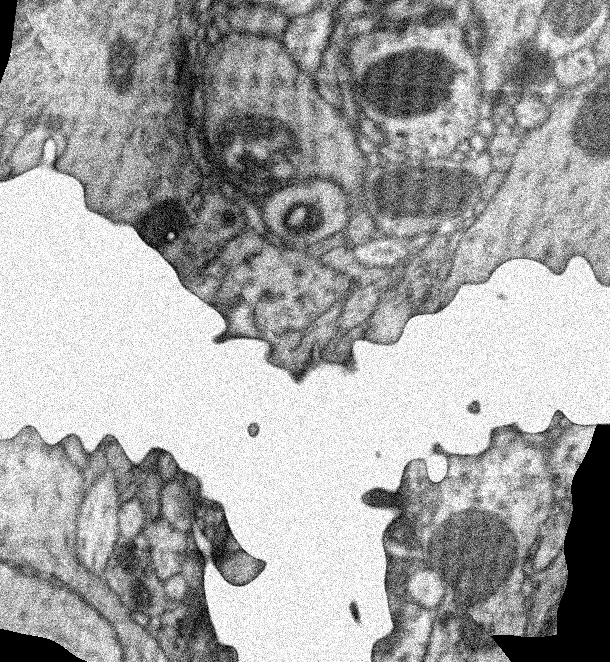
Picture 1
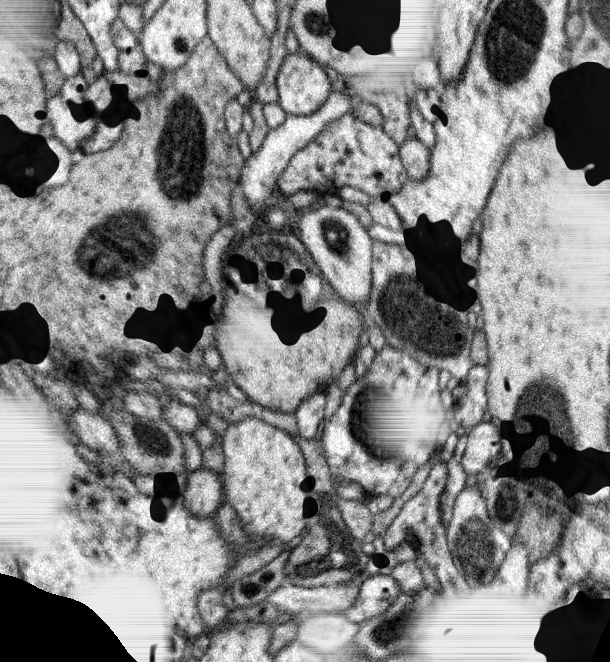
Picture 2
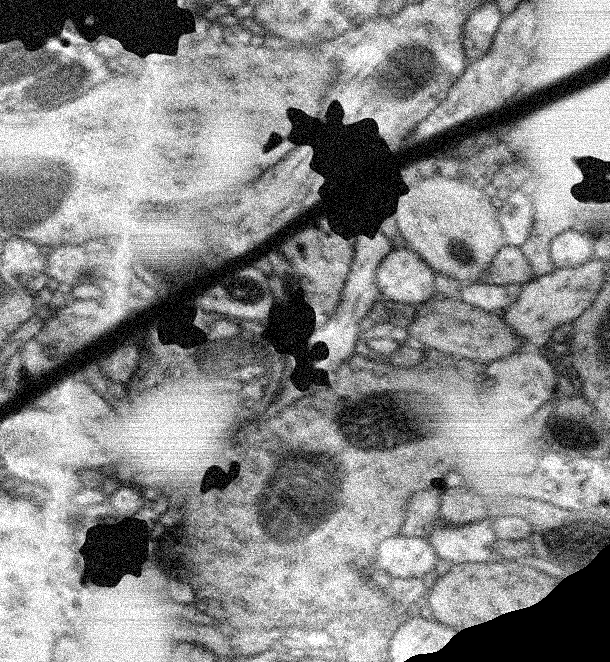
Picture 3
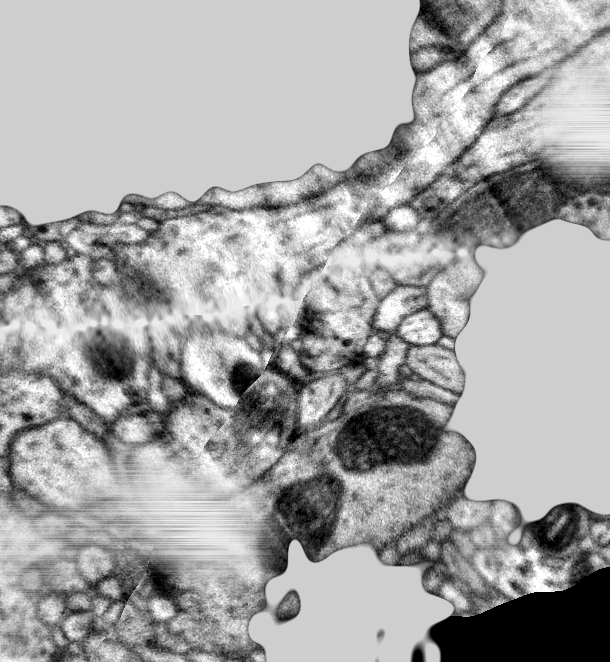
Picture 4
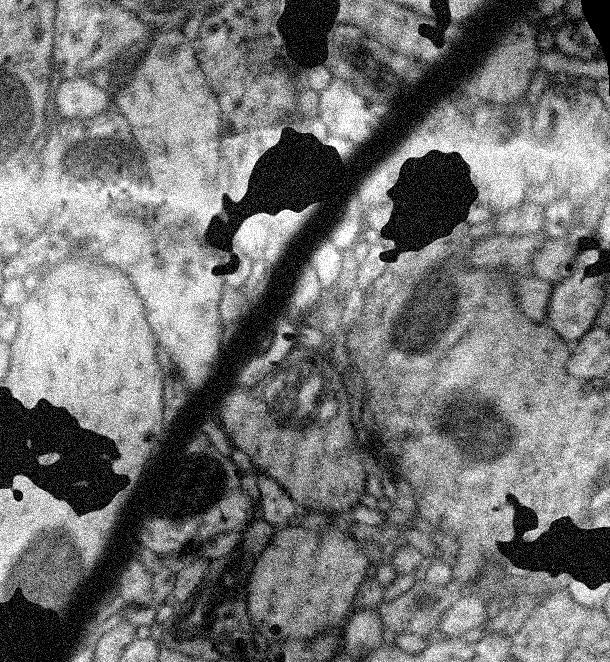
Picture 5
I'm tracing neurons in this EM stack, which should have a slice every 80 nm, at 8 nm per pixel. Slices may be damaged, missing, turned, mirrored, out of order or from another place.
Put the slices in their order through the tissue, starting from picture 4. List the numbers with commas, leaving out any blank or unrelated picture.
4, 3, 2, 5, 1

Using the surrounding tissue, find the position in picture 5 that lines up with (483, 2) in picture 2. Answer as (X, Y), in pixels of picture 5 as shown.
(147, 151)

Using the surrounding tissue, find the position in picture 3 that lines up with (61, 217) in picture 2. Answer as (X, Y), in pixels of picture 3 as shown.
(333, 552)

